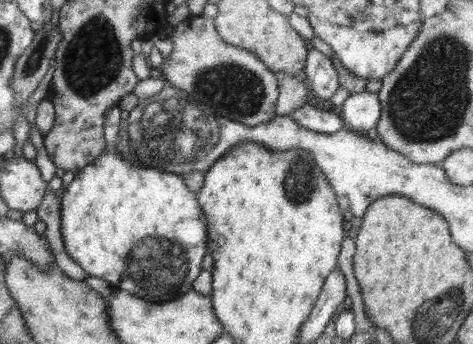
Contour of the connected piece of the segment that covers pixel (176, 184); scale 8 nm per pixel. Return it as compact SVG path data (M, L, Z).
M105 150L93 163L75 173L60 197L65 251L86 274L104 279L113 290L128 291L151 303L177 299L192 288L207 251L207 225L196 196L181 175L133 165L117 152Z

